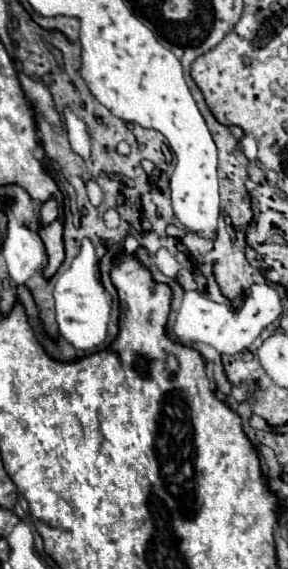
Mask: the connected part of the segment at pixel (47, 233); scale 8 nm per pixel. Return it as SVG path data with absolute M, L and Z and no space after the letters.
M63 219L55 221L53 225L49 227L43 227L41 229L41 237L45 241L45 247L47 247L47 255L49 255L49 267L45 267L45 277L51 277L59 265L63 263L63 239L61 239L61 233L63 233Z

